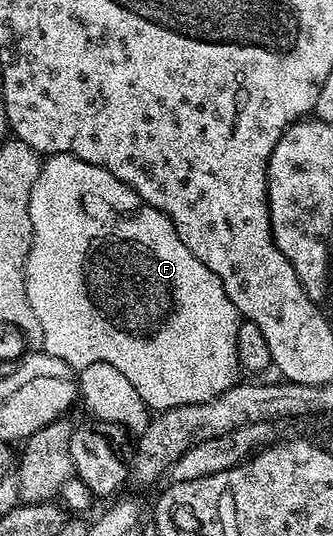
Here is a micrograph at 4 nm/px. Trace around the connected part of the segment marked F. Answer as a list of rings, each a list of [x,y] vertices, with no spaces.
[[[70,154],[50,156],[43,161],[38,178],[30,190],[28,209],[32,245],[24,263],[24,285],[30,298],[30,306],[34,306],[34,314],[38,317],[38,326],[42,330],[43,351],[49,352],[54,358],[62,358],[62,362],[66,362],[74,370],[89,366],[92,362],[110,363],[130,380],[146,408],[156,414],[187,404],[206,403],[237,383],[238,337],[241,335],[240,324],[242,325],[240,312],[234,302],[226,298],[226,290],[222,290],[218,274],[202,266],[202,262],[198,262],[198,258],[194,258],[194,254],[186,250],[182,238],[178,238],[166,213],[150,206],[138,193],[130,190],[130,186],[114,178],[114,174],[102,170],[102,166],[82,162],[82,158]]]

